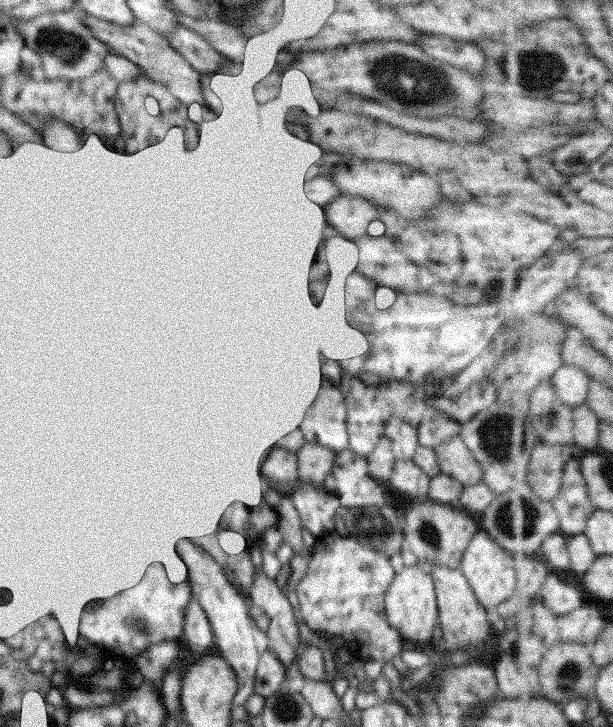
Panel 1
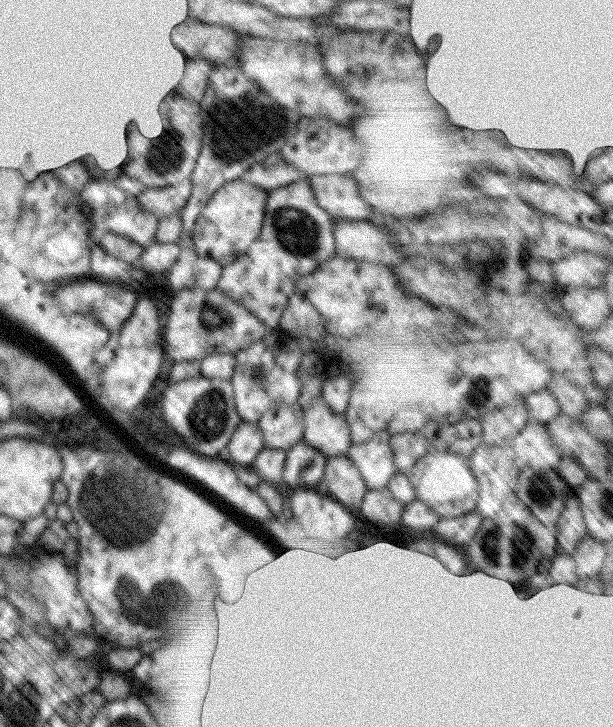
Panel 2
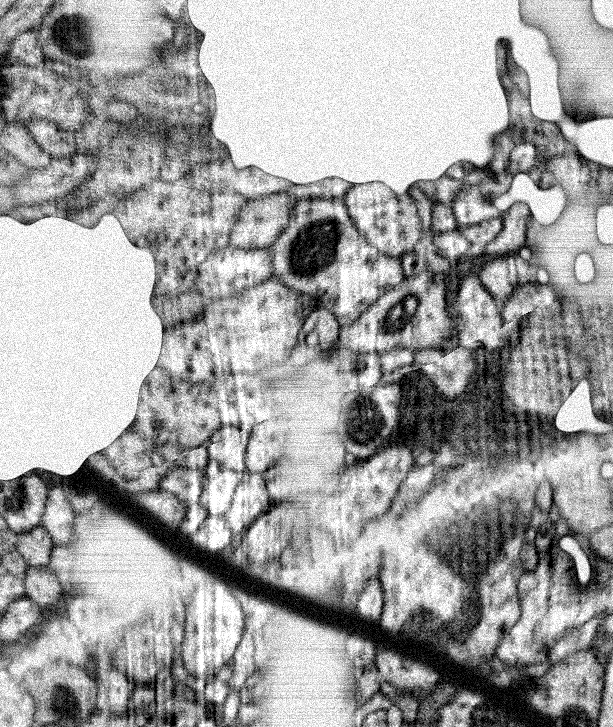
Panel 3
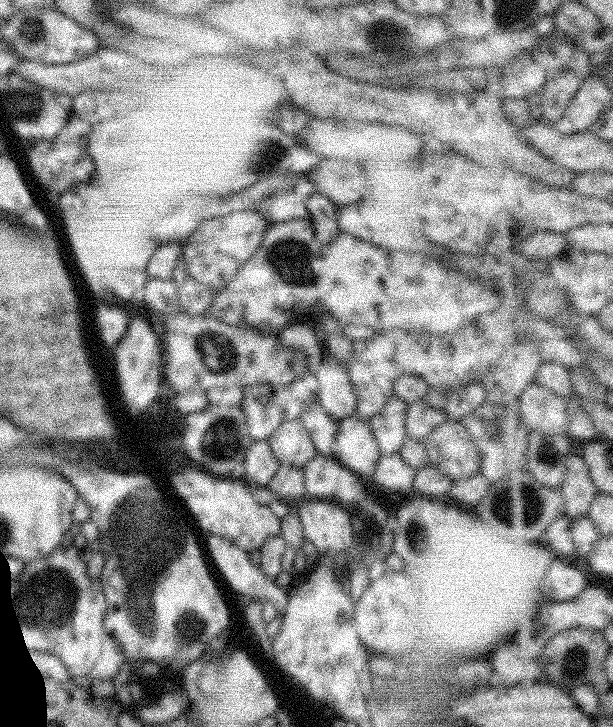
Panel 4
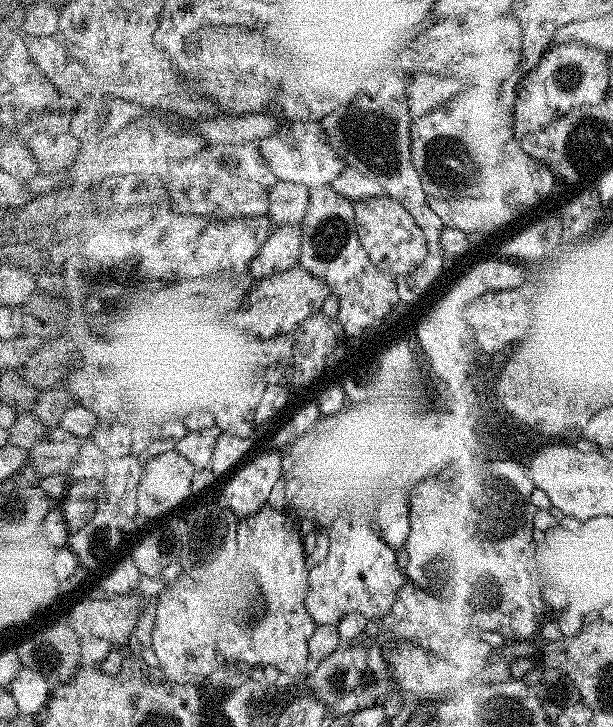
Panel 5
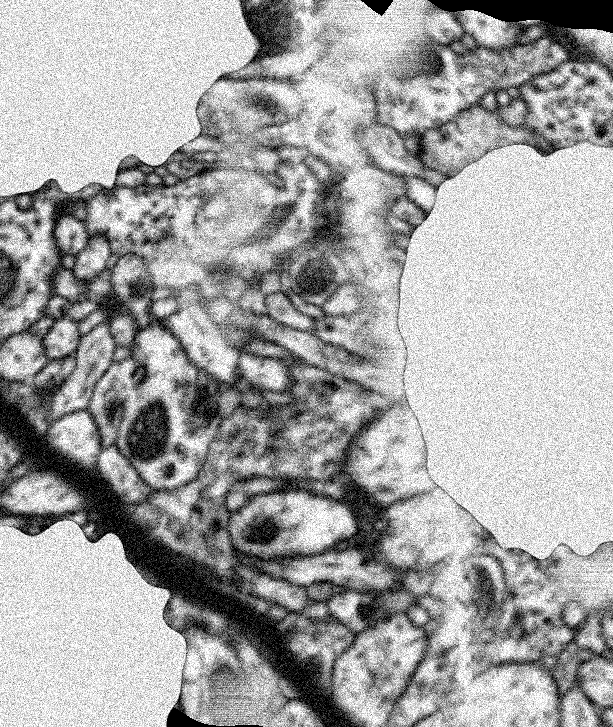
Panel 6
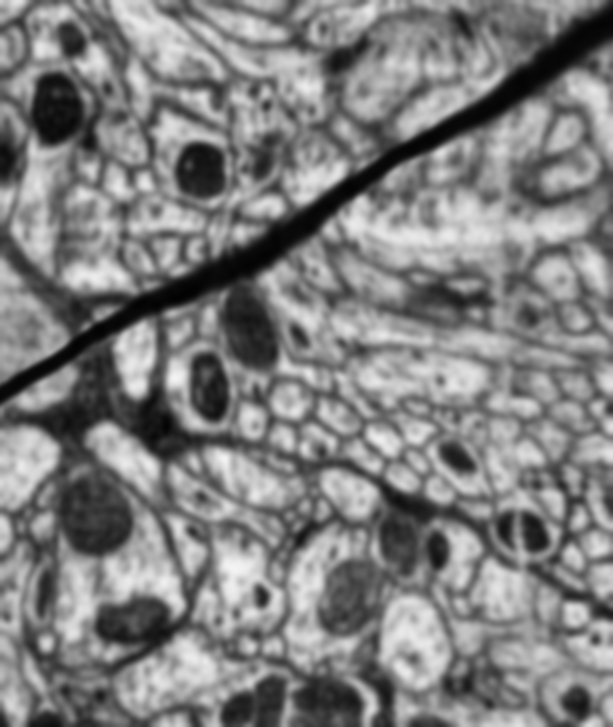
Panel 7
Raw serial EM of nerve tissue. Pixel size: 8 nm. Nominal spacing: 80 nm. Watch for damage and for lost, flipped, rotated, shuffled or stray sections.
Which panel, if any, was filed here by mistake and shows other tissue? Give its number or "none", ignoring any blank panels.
6

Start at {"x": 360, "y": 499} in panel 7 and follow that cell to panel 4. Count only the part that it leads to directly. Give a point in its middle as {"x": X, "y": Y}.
{"x": 330, "y": 527}

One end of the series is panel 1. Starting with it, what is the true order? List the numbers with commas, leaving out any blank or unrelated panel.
1, 4, 3, 2, 5, 7

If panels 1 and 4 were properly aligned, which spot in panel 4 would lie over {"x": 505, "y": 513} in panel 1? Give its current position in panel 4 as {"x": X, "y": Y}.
{"x": 503, "y": 501}

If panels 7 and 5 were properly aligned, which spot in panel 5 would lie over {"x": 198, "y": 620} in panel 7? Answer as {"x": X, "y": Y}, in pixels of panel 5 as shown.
{"x": 398, "y": 584}

